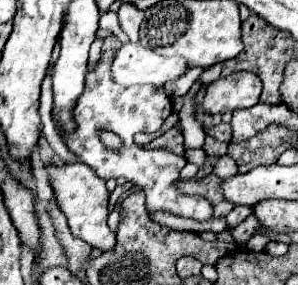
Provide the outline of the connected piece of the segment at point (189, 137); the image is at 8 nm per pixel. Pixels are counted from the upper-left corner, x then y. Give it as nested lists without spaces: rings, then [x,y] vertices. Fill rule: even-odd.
[[[196,81],[194,87],[188,91],[182,109],[180,109],[180,121],[182,121],[182,135],[184,135],[184,145],[192,147],[192,149],[202,149],[204,147],[204,129],[196,123],[194,119],[194,107],[192,107],[192,97],[197,94],[200,89],[200,83]]]

